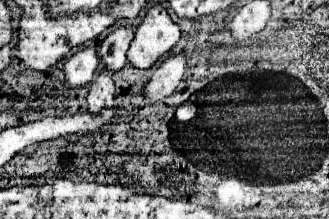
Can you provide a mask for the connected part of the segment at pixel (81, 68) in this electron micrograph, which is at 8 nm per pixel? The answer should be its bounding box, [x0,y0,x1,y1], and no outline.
[63,47,97,87]

